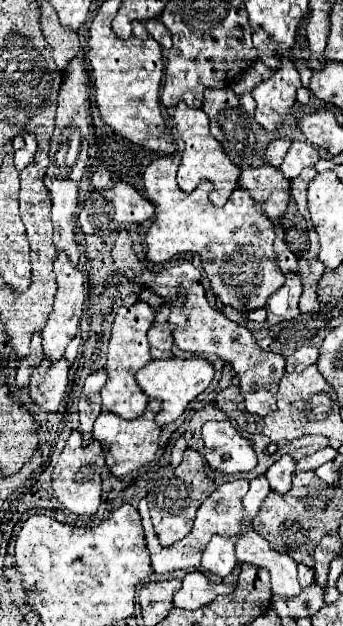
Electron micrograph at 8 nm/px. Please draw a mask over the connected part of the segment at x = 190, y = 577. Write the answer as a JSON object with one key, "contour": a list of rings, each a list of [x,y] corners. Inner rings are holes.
{"contour":[[[196,570],[196,572],[186,574],[182,588],[174,594],[174,604],[178,608],[196,610],[196,608],[202,608],[208,602],[212,602],[216,596],[230,594],[232,590],[234,590],[234,586],[230,586],[226,582],[212,582],[206,574]]]}

